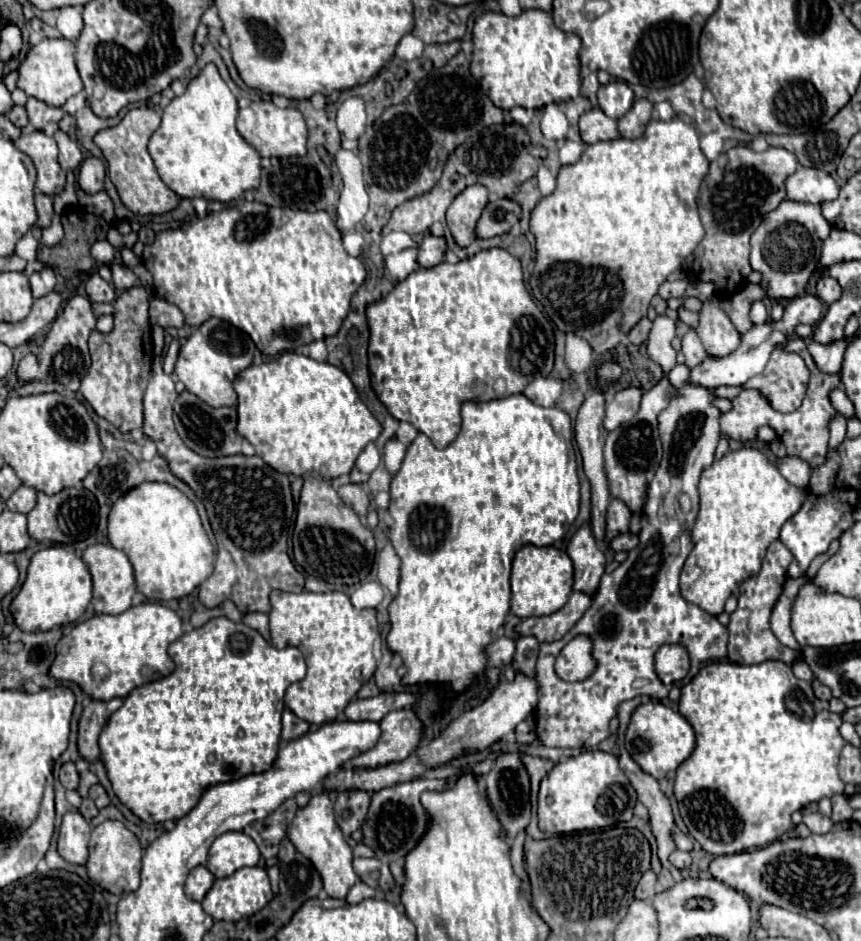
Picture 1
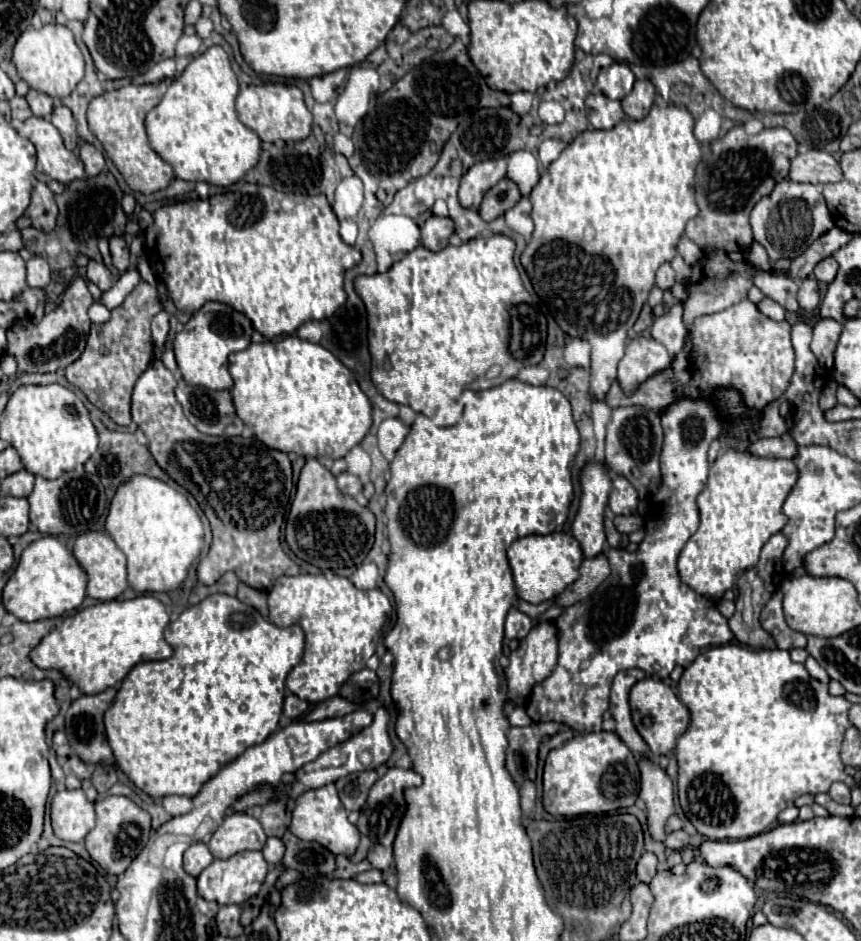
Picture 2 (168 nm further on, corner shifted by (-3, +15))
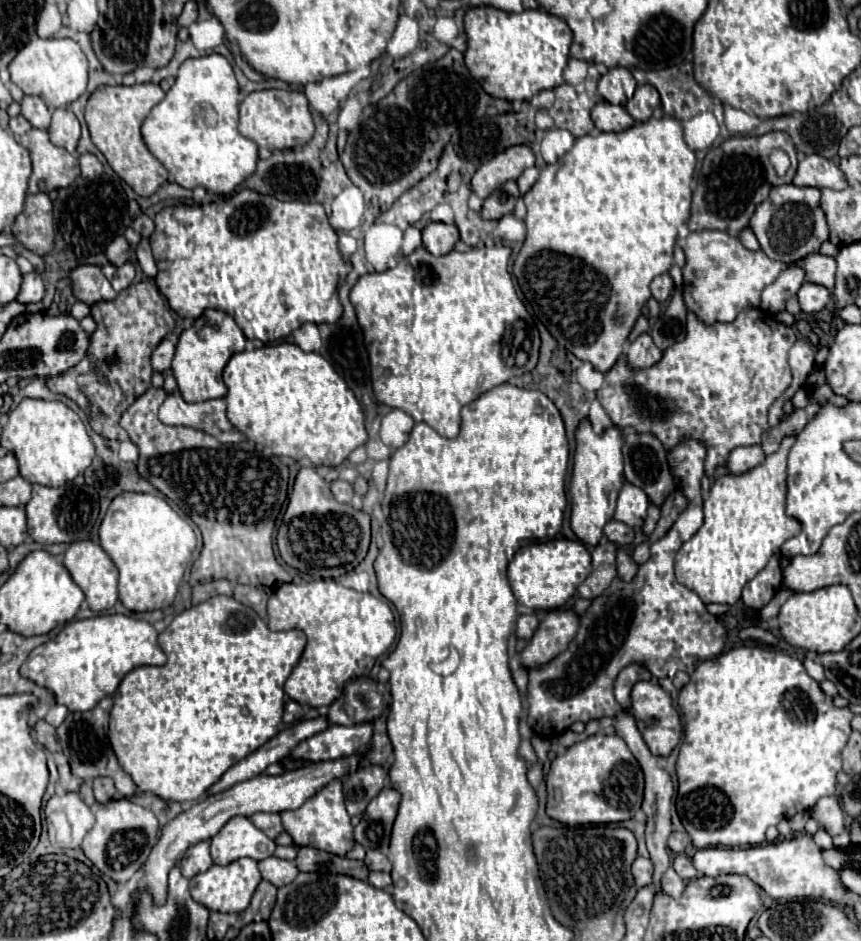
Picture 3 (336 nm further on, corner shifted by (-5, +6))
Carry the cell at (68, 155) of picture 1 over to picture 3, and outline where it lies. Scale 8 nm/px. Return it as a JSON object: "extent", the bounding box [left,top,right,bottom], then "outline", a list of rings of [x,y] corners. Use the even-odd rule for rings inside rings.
{"extent":[48,108,80,154],"outline":[[[58,108],[52,114],[52,124],[48,128],[50,142],[56,146],[66,148],[74,154],[76,144],[80,140],[80,122],[76,120],[74,112],[70,108]]]}

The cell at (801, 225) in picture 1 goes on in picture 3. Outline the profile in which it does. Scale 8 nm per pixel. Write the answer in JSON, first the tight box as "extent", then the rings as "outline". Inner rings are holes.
{"extent":[750,184,828,262],"outline":[[[784,184],[784,186],[774,186],[768,194],[768,198],[756,208],[754,216],[750,218],[750,228],[754,230],[764,254],[772,260],[778,260],[778,258],[792,258],[790,262],[794,260],[800,260],[804,258],[806,254],[810,252],[818,252],[822,242],[828,240],[828,226],[826,226],[826,216],[820,208],[820,190],[818,188],[800,188],[800,186],[794,186],[794,184]]]}

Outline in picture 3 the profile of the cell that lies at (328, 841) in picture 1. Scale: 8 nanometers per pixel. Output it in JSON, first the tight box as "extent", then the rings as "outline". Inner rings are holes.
{"extent":[280,778,354,856],"outline":[[[334,778],[330,784],[326,784],[320,792],[310,796],[298,810],[286,810],[280,814],[284,830],[292,836],[296,846],[312,846],[318,850],[326,850],[338,856],[344,856],[354,846],[354,828],[350,824],[350,816],[344,806],[344,794],[342,794],[342,782]]]}

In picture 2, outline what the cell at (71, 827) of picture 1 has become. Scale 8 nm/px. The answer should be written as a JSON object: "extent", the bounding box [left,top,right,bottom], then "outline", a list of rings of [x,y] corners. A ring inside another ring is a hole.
{"extent":[50,789,94,843],"outline":[[[82,789],[56,793],[50,815],[54,835],[64,841],[82,843],[94,825],[94,805],[84,797]]]}

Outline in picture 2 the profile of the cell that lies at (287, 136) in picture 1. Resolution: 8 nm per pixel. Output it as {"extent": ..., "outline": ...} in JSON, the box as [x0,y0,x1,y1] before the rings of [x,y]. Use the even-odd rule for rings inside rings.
{"extent":[236,85,312,141],"outline":[[[260,85],[246,87],[238,93],[236,113],[262,141],[302,141],[312,131],[312,113],[304,103],[304,95],[296,85]]]}

